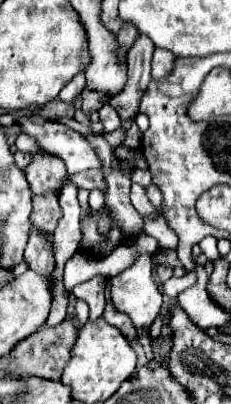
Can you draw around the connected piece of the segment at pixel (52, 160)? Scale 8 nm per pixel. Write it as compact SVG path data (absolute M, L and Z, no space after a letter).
M38 152L38 154L32 154L32 162L24 168L24 174L30 184L32 194L46 194L48 190L62 188L66 166L60 158L48 152Z

